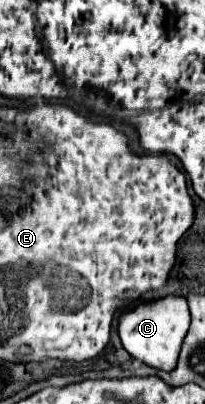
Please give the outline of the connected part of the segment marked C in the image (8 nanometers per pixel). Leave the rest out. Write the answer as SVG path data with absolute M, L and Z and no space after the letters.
M169 295L155 303L143 303L137 309L123 313L119 319L119 337L123 347L131 357L143 361L149 367L173 371L177 367L177 357L181 351L181 343L189 329L189 307L183 297Z

